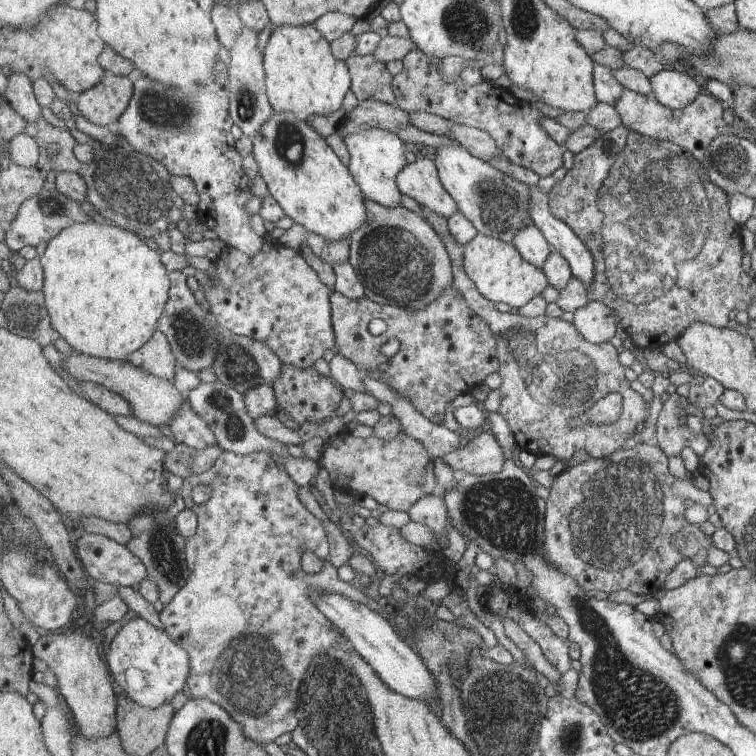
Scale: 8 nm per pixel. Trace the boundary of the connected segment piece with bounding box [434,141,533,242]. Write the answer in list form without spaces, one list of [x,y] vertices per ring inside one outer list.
[[[449,141],[435,150],[434,160],[441,182],[457,201],[459,212],[475,225],[479,234],[513,242],[524,228],[533,223],[532,188],[529,185],[497,170],[457,141]]]

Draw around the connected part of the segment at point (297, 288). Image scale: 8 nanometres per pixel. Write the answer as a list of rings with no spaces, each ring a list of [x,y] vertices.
[[[273,243],[269,252],[265,250],[254,257],[248,257],[235,247],[227,247],[226,253],[227,256],[217,261],[217,276],[211,283],[212,289],[206,292],[209,311],[214,314],[220,329],[228,335],[253,337],[273,350],[283,364],[302,369],[313,368],[327,350],[340,353],[336,348],[336,334],[332,325],[332,293],[298,250]]]

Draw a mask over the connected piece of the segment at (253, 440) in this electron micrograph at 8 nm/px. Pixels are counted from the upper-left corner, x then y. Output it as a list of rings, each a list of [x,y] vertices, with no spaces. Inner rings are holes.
[[[218,378],[214,382],[201,382],[186,395],[190,406],[199,416],[205,419],[209,429],[215,434],[215,445],[222,450],[236,452],[240,455],[261,451],[267,451],[279,456],[289,454],[285,445],[265,437],[256,430],[254,418],[246,407],[244,394],[235,390],[235,388],[229,388],[227,384],[221,382]]]

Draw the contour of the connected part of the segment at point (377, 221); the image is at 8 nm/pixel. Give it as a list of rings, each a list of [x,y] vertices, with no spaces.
[[[365,198],[364,204],[367,206],[368,219],[349,234],[349,261],[357,271],[361,286],[366,288],[366,296],[381,304],[387,300],[414,310],[423,310],[454,284],[452,262],[442,236],[429,221],[405,206],[386,207],[369,198]]]

